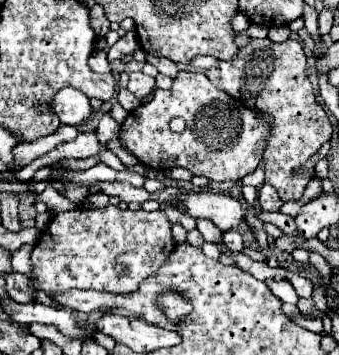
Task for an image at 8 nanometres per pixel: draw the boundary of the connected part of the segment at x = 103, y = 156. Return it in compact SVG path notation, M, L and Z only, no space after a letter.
M85 132L72 141L59 144L49 153L24 166L16 175L20 181L25 182L31 179L37 170L61 159L86 159L91 156L97 156L99 161L118 171L129 170L144 176L148 173L148 168L141 163L136 166L126 167L110 150L100 146L94 132Z

